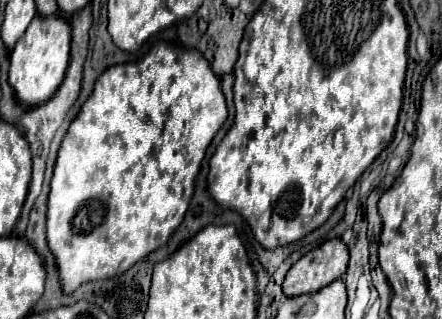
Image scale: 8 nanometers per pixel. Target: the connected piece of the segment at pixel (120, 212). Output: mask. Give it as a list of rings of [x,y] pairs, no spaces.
[[[155,46],[149,56],[141,58],[137,62],[115,64],[99,76],[91,96],[85,100],[85,104],[81,106],[81,112],[71,122],[71,126],[67,128],[67,132],[61,140],[53,178],[51,178],[51,190],[49,190],[49,198],[47,198],[47,246],[49,246],[51,254],[55,256],[57,270],[59,270],[59,282],[61,282],[61,288],[65,294],[75,292],[79,286],[83,286],[87,282],[119,276],[119,274],[127,272],[133,264],[137,264],[141,258],[145,258],[147,254],[151,254],[153,250],[167,244],[169,236],[183,222],[183,216],[189,208],[189,202],[193,196],[193,182],[199,172],[205,150],[225,120],[227,120],[227,104],[225,104],[225,96],[221,92],[219,78],[213,74],[209,62],[195,50],[185,50],[181,46]]]

